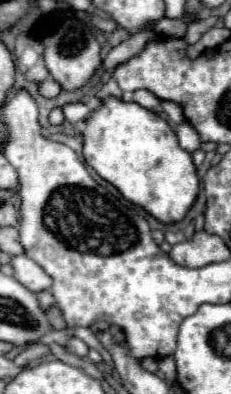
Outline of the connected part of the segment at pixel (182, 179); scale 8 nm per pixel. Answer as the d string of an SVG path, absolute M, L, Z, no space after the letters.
M105 98L101 108L95 110L87 118L87 128L83 132L83 156L85 162L109 184L113 184L125 200L129 200L135 206L141 206L147 214L151 214L155 220L163 224L181 222L189 208L193 206L197 194L199 194L199 176L195 172L191 154L185 152L175 132L169 128L169 124L159 118L155 112L135 104L135 102L123 102L119 98Z

